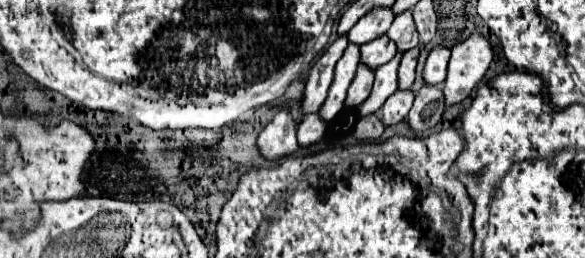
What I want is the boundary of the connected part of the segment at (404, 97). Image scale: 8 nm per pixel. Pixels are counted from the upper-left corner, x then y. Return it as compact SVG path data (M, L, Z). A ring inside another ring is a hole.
M397 90L393 96L389 96L389 100L383 104L383 108L379 112L383 126L399 124L407 116L407 112L411 110L411 104L413 104L411 90Z

